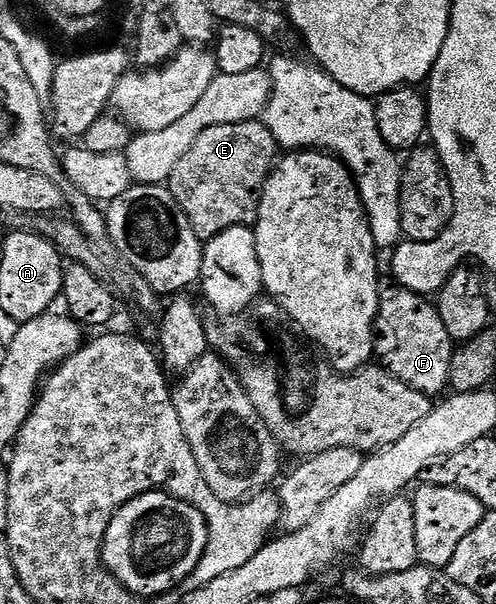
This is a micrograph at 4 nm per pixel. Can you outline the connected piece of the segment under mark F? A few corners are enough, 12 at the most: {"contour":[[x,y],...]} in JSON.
{"contour":[[393,279],[378,287],[394,336],[388,372],[447,392],[456,343],[437,304]]}

